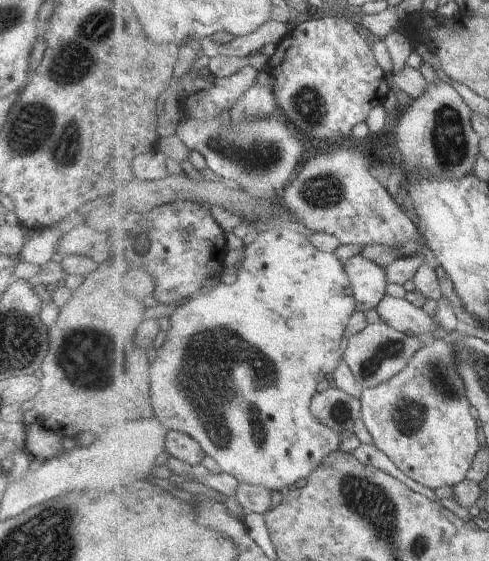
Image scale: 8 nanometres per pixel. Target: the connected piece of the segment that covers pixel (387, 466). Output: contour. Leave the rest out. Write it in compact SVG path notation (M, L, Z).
M362 443L362 446L360 446L360 448L357 450L354 450L352 454L365 466L374 466L374 468L380 468L383 472L386 472L386 474L390 474L391 476L398 478L400 482L406 484L410 490L414 490L414 492L418 492L418 494L422 494L422 496L426 496L426 498L430 498L430 500L438 500L431 489L411 480L409 477L406 477L396 467L396 464L393 464L392 460L390 460L386 454L383 454L382 450L378 450L374 444L368 445Z

